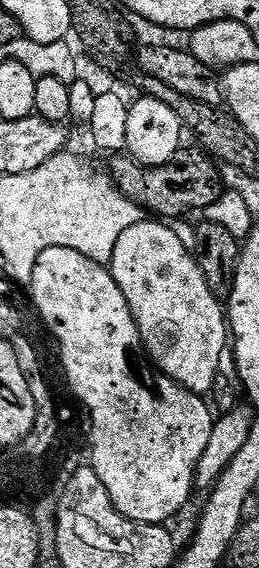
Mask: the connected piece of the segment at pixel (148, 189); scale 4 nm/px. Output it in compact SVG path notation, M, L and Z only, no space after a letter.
M181 147L169 163L155 166L142 165L127 155L112 156L108 160L110 161L109 169L112 175L110 178L130 201L137 203L146 212L154 216L171 219L167 217L181 217L191 211L204 212L220 198L220 195L225 191L225 185L221 183L221 177L217 169L219 168L218 164L202 148L187 148Z

